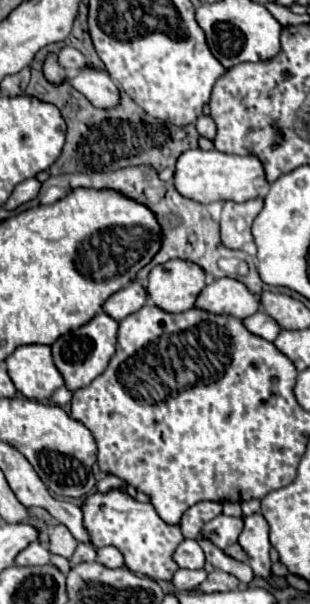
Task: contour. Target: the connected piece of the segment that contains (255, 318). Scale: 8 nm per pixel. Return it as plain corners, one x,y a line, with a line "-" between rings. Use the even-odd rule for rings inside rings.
259,310
257,314
245,318
243,324
247,326
249,332
253,332
253,334
257,334
257,336
269,340
269,342
273,342
273,340
277,338
277,334
281,332
281,326
279,326
269,314
265,314
265,312
261,312
261,310

